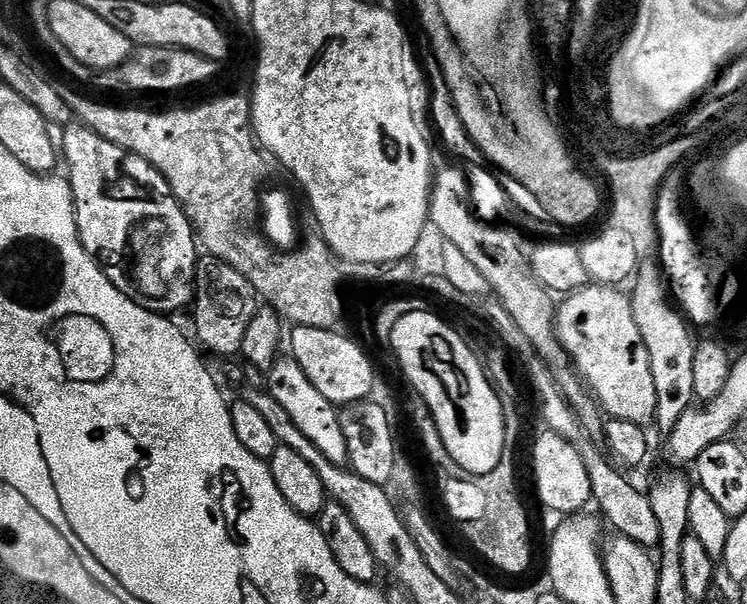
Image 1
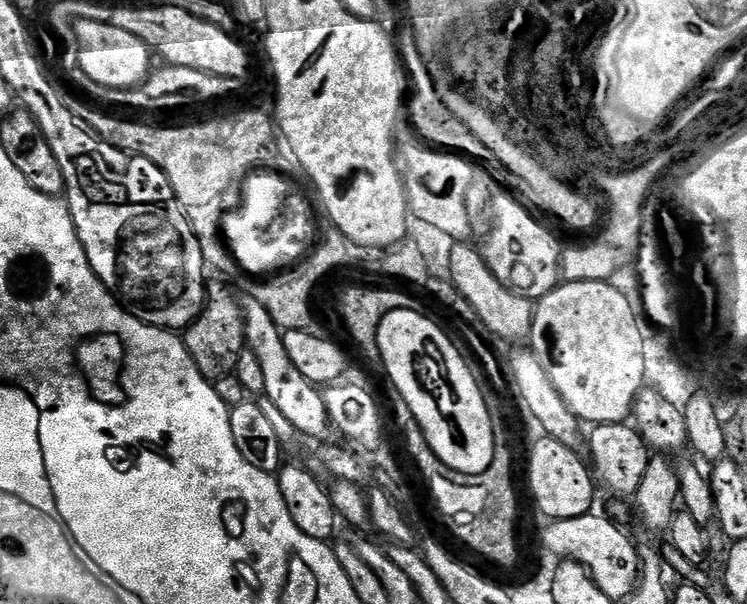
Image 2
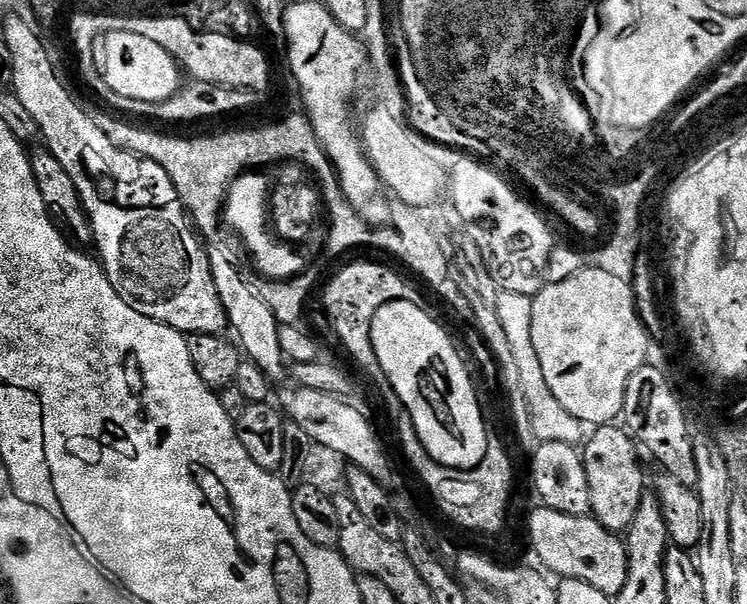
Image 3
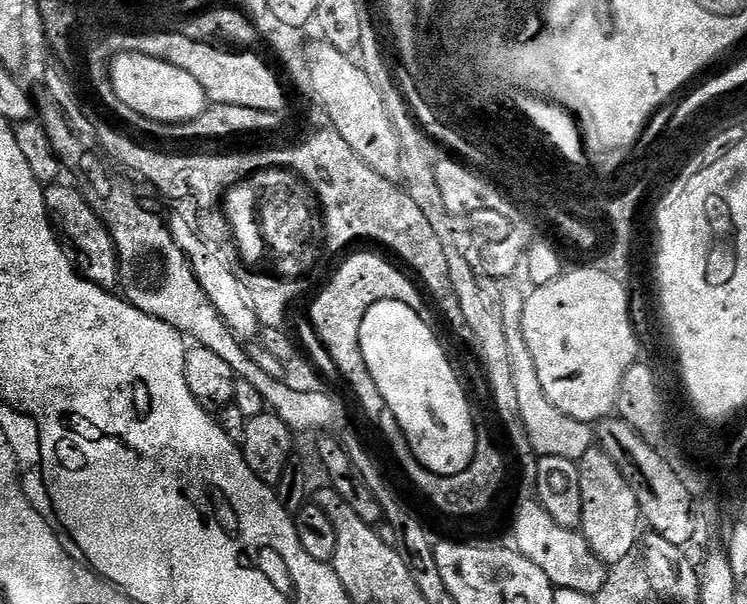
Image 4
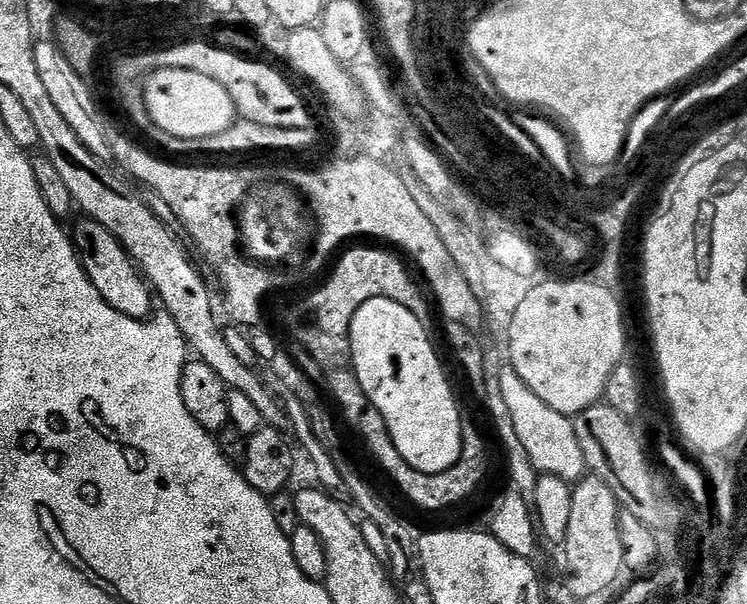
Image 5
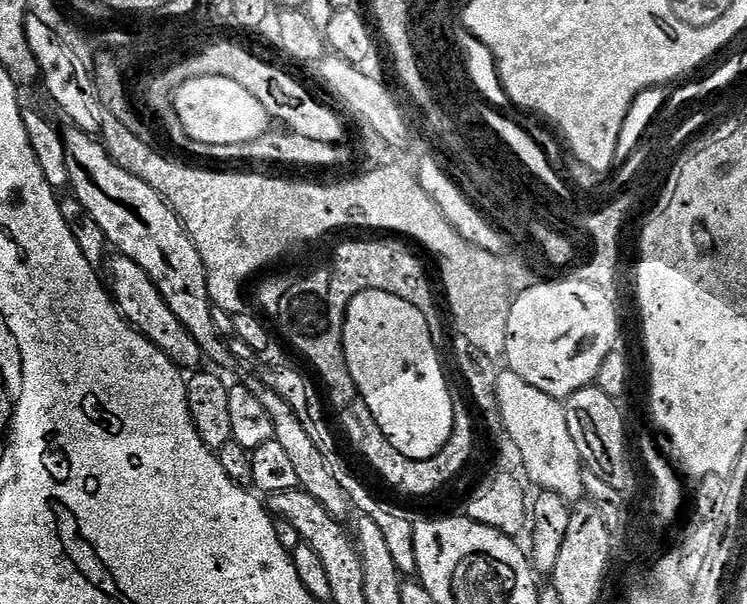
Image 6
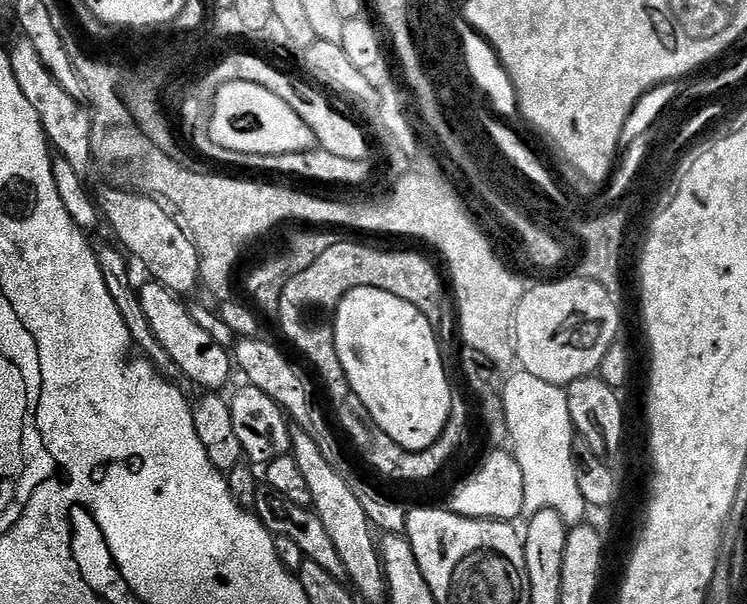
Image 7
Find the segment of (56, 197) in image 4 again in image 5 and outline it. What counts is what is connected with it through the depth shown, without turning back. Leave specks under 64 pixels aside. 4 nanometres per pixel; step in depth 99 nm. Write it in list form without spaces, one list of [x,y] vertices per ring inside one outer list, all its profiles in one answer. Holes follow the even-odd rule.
[[[89,218],[78,220],[71,225],[73,228],[70,228],[70,239],[75,247],[76,255],[80,258],[80,265],[90,278],[94,290],[98,290],[98,294],[102,294],[102,298],[110,306],[114,306],[114,310],[135,320],[149,319],[153,315],[154,292],[146,283],[140,269],[136,267],[136,261],[128,255],[122,242],[118,242],[118,238],[114,238],[114,234],[106,230],[106,226]]]

